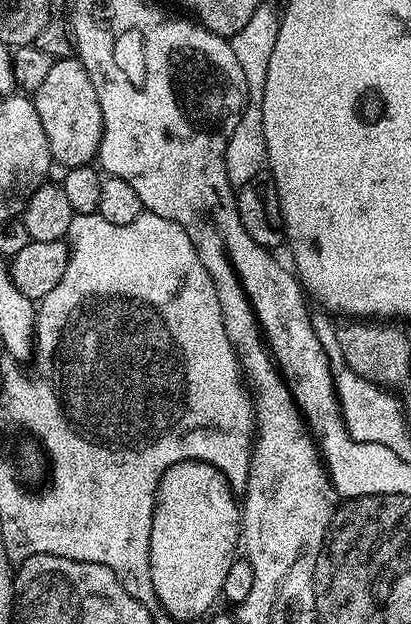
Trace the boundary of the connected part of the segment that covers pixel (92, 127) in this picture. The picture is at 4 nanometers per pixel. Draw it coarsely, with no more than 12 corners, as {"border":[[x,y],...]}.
{"border":[[55,59],[32,93],[55,165],[90,164],[102,141],[96,86]]}

